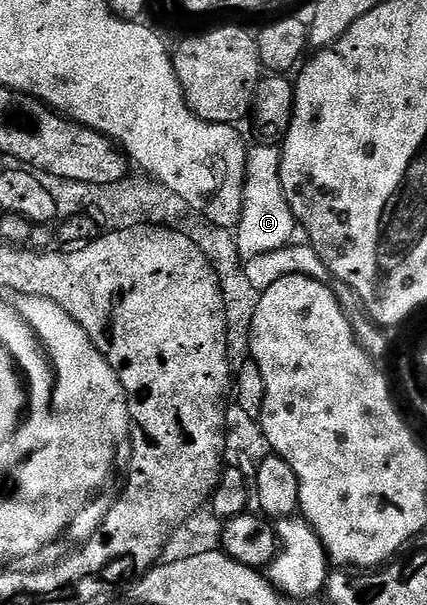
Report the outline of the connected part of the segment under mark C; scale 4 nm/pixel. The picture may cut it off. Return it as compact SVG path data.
M252 145L246 153L243 208L234 231L236 248L242 261L283 249L294 241L295 232L296 218L282 188L281 149L278 145Z

